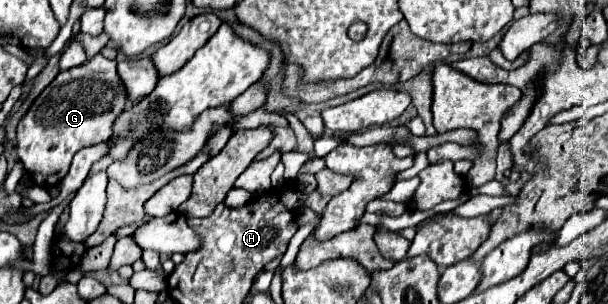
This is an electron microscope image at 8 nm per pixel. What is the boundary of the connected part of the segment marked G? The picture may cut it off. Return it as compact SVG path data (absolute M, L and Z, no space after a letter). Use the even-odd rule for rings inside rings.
M96 54L80 66L58 72L58 76L32 102L16 128L20 158L34 184L42 188L58 186L68 174L72 156L78 150L100 144L112 136L112 122L122 112L124 102L126 90L116 74L116 60Z

